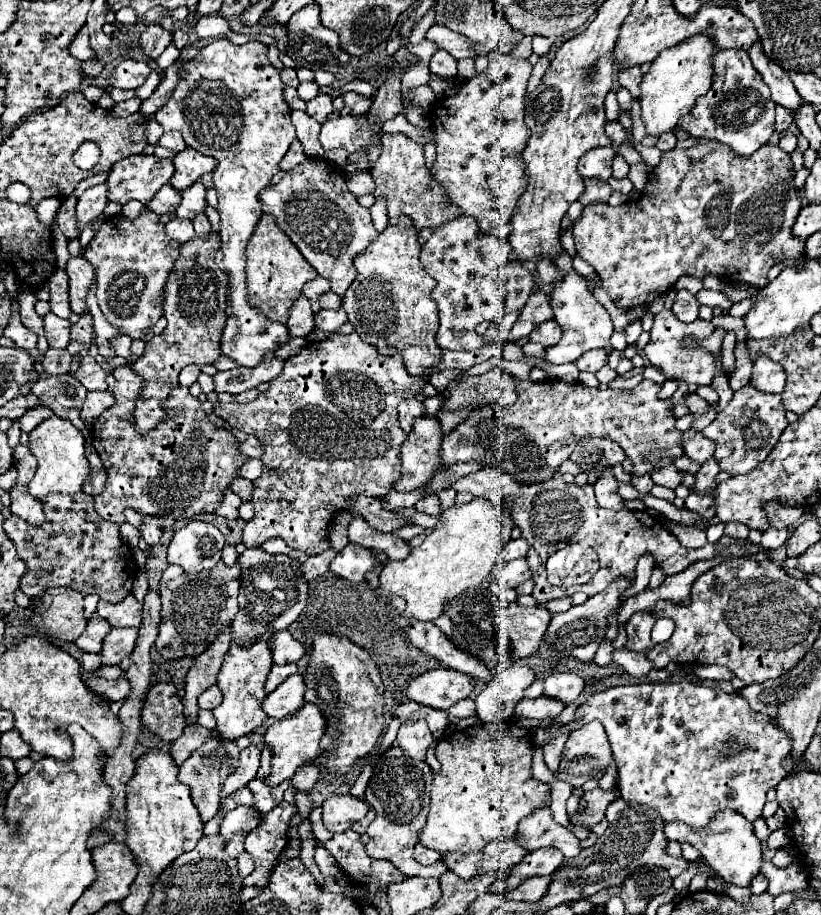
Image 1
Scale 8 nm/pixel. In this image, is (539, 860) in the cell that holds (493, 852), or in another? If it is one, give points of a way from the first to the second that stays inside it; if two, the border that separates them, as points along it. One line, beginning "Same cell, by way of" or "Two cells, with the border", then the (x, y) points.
Two cells, with the border (501, 873), (507, 872), (511, 867), (520, 863), (526, 852)

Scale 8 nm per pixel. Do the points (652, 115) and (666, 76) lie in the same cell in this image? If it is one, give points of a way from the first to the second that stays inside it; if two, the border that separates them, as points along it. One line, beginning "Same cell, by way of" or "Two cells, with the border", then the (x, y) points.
Same cell, by way of (666, 97)

